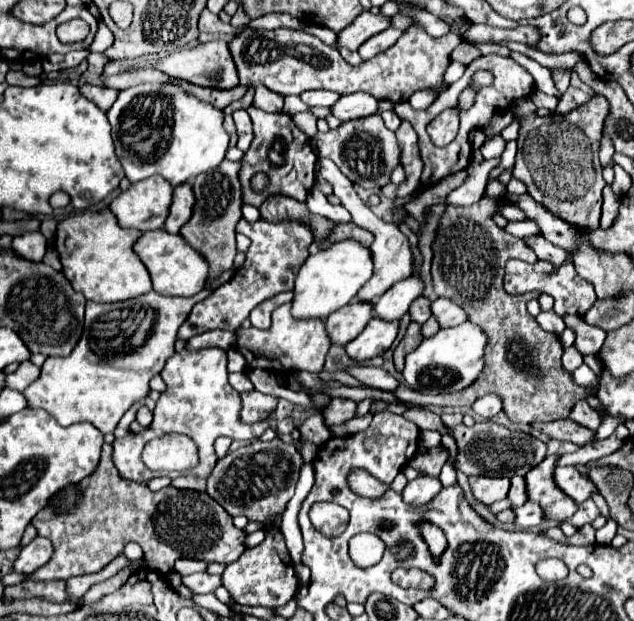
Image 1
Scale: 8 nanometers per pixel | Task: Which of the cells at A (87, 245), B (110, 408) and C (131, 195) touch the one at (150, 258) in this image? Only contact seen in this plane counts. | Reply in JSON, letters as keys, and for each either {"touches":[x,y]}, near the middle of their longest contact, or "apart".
{"A":{"touches":[142,262]},"B":{"touches":[180,295]},"C":{"touches":[152,230]}}

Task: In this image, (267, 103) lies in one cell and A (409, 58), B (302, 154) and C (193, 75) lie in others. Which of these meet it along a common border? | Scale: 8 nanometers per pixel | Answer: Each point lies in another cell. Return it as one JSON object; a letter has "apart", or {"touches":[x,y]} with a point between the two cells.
{"A":{"touches":[270,89]},"B":{"touches":[265,110]},"C":"apart"}

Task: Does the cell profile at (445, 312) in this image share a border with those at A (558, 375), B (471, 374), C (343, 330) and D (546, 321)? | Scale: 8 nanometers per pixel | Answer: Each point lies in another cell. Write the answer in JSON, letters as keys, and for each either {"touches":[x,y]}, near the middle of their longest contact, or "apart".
{"A":{"touches":[456,304]},"B":{"touches":[452,326]},"C":"apart","D":"apart"}

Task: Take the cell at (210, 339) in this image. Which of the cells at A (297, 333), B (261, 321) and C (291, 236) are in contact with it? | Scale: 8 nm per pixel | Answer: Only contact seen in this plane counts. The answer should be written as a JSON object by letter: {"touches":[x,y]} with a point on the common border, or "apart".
{"A":{"touches":[235,338]},"B":"apart","C":{"touches":[209,330]}}

